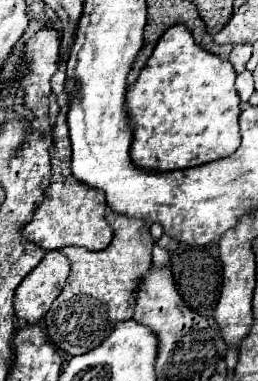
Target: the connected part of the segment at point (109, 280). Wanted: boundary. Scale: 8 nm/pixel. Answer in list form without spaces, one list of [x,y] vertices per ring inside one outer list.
[[[108,211],[106,221],[114,229],[114,239],[104,251],[88,251],[78,247],[62,249],[72,265],[72,271],[62,293],[52,303],[44,319],[50,339],[68,355],[88,353],[112,333],[118,321],[132,317],[136,289],[140,279],[152,267],[154,239],[148,223],[114,211]]]

